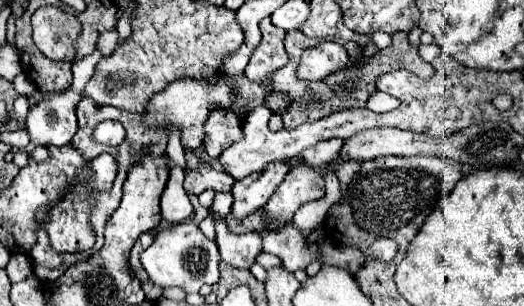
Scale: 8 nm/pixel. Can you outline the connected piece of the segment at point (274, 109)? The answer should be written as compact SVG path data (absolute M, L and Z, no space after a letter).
M273 91L273 95L265 97L265 107L275 115L283 115L289 109L289 103L291 103L291 99L285 93Z

